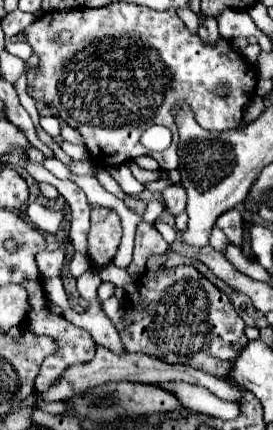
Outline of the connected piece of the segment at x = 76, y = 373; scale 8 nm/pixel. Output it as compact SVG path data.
M98 347L98 353L94 355L92 361L88 363L82 363L82 365L72 365L70 369L66 369L62 373L62 377L44 393L38 393L38 399L50 403L50 401L62 401L64 397L66 399L72 399L80 393L84 393L86 389L92 389L92 387L98 387L98 385L104 385L104 383L118 383L118 381L132 381L132 383L164 383L164 381L186 381L186 383L192 383L192 385L202 385L206 389L210 389L214 395L218 395L220 399L226 399L226 401L240 401L240 387L224 381L224 379L218 379L214 375L208 375L204 371L198 371L198 369L192 369L188 365L170 365L170 363L164 363L160 359L150 359L148 355L144 353L124 353L124 355L114 355L112 351L104 349L104 347Z

